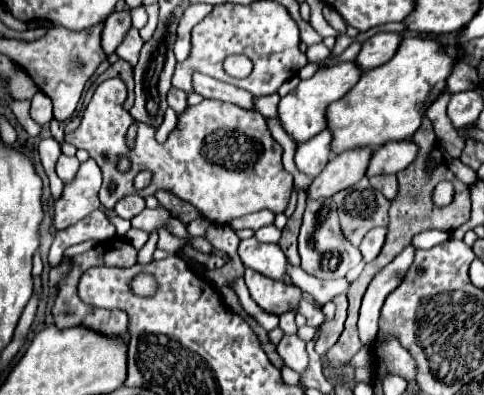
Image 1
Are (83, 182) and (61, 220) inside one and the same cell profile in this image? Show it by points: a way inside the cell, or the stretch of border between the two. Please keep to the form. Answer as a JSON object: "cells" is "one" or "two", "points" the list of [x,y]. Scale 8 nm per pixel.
{"cells":"one","points":[[77,200]]}

